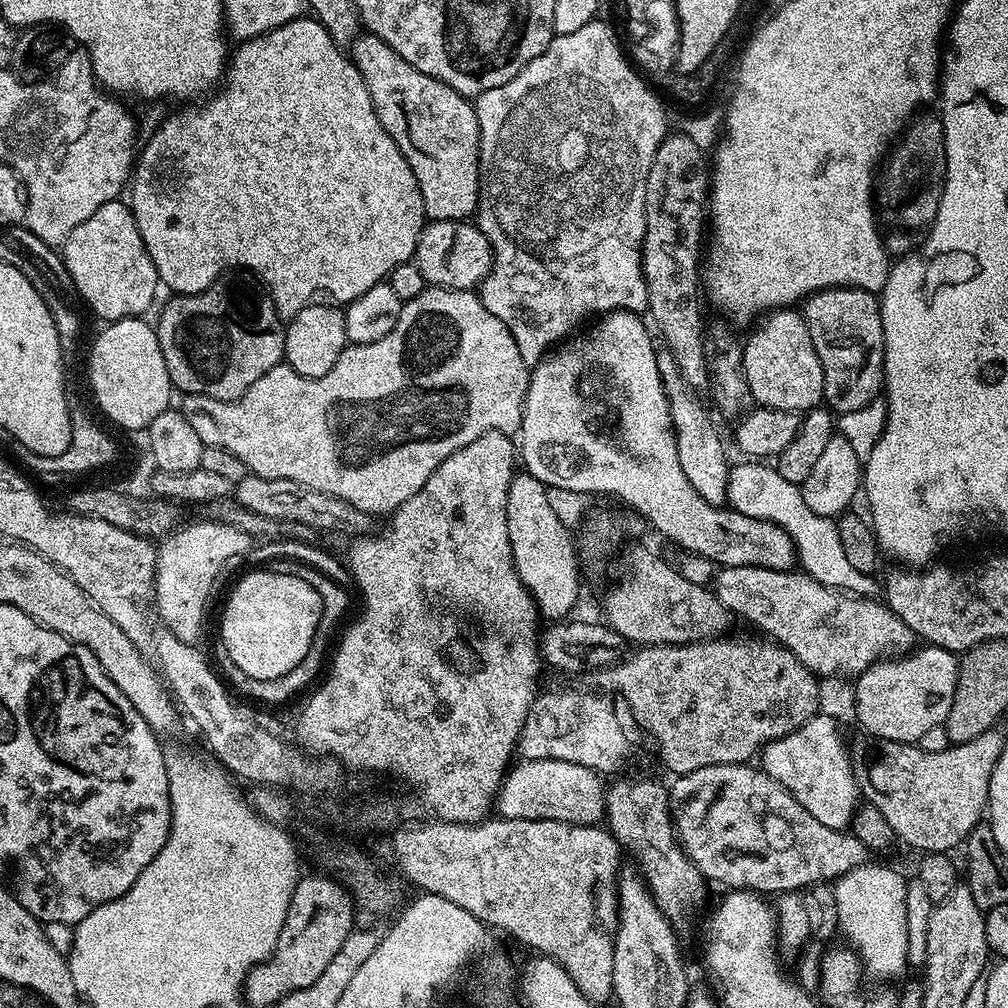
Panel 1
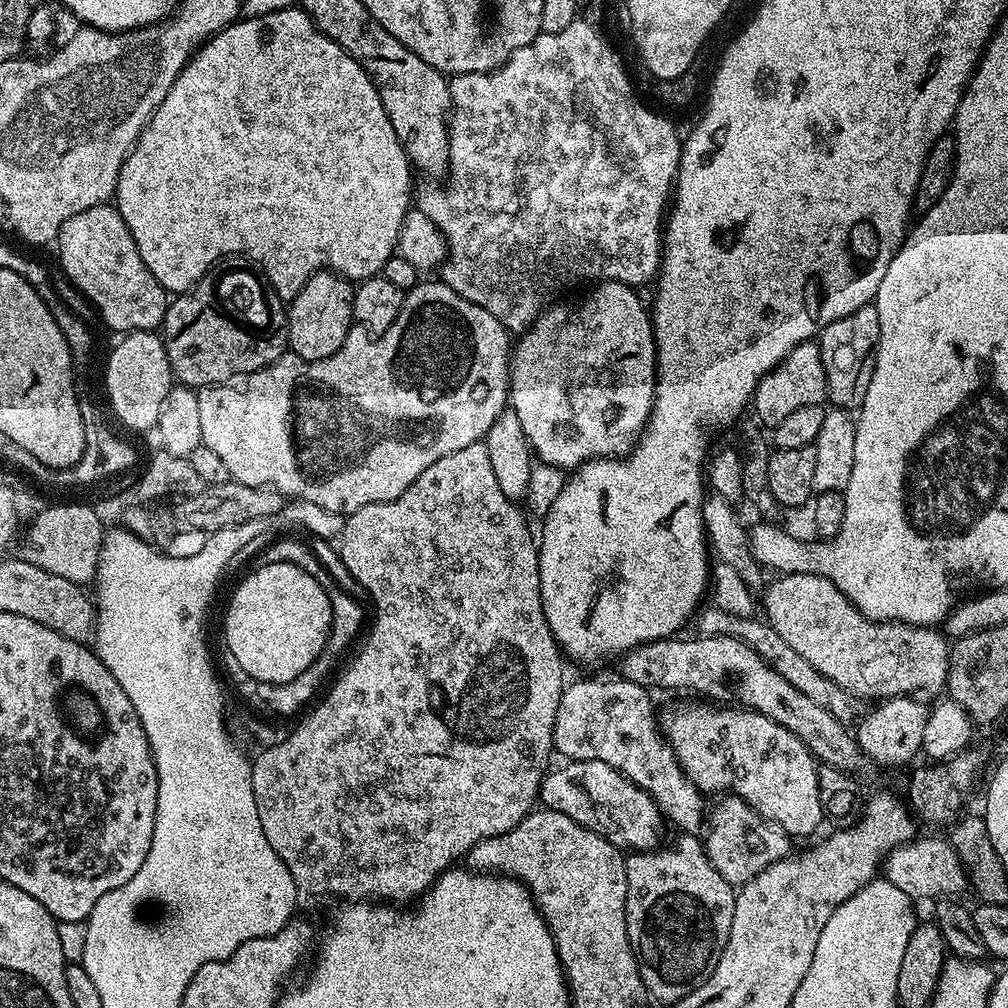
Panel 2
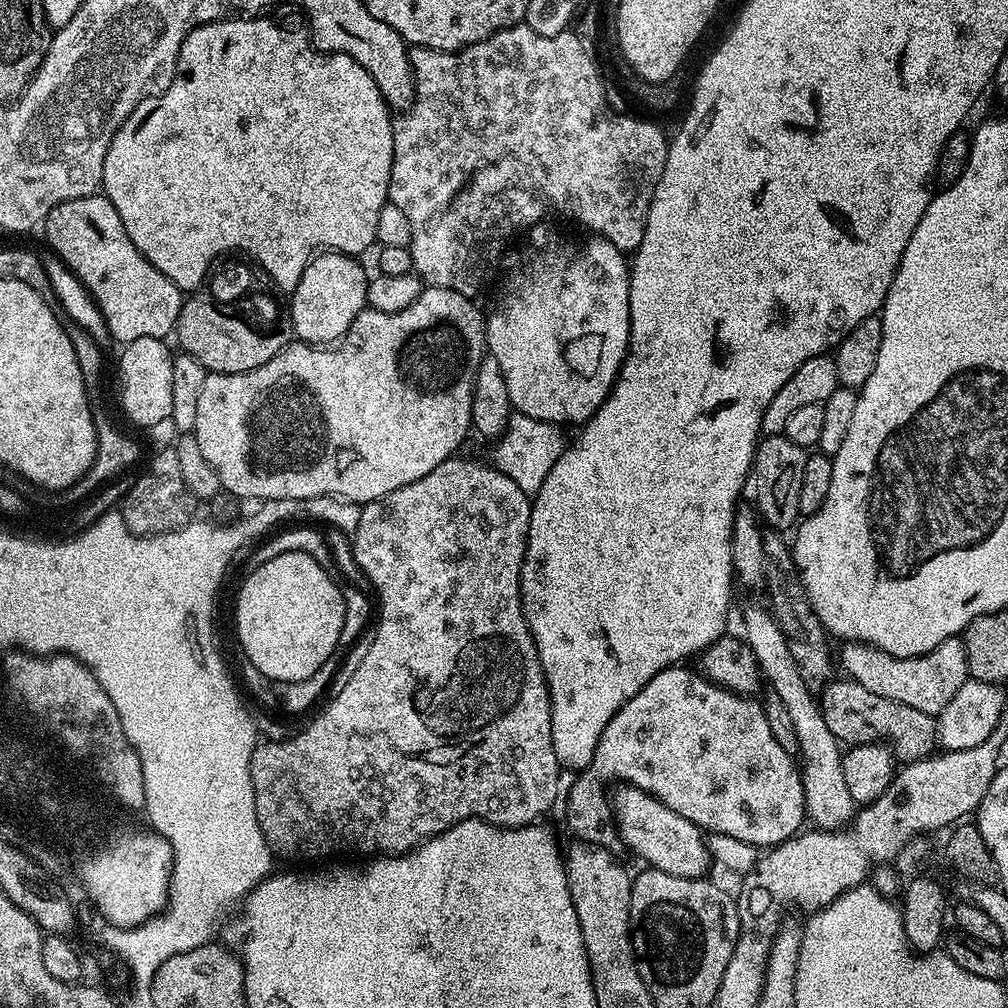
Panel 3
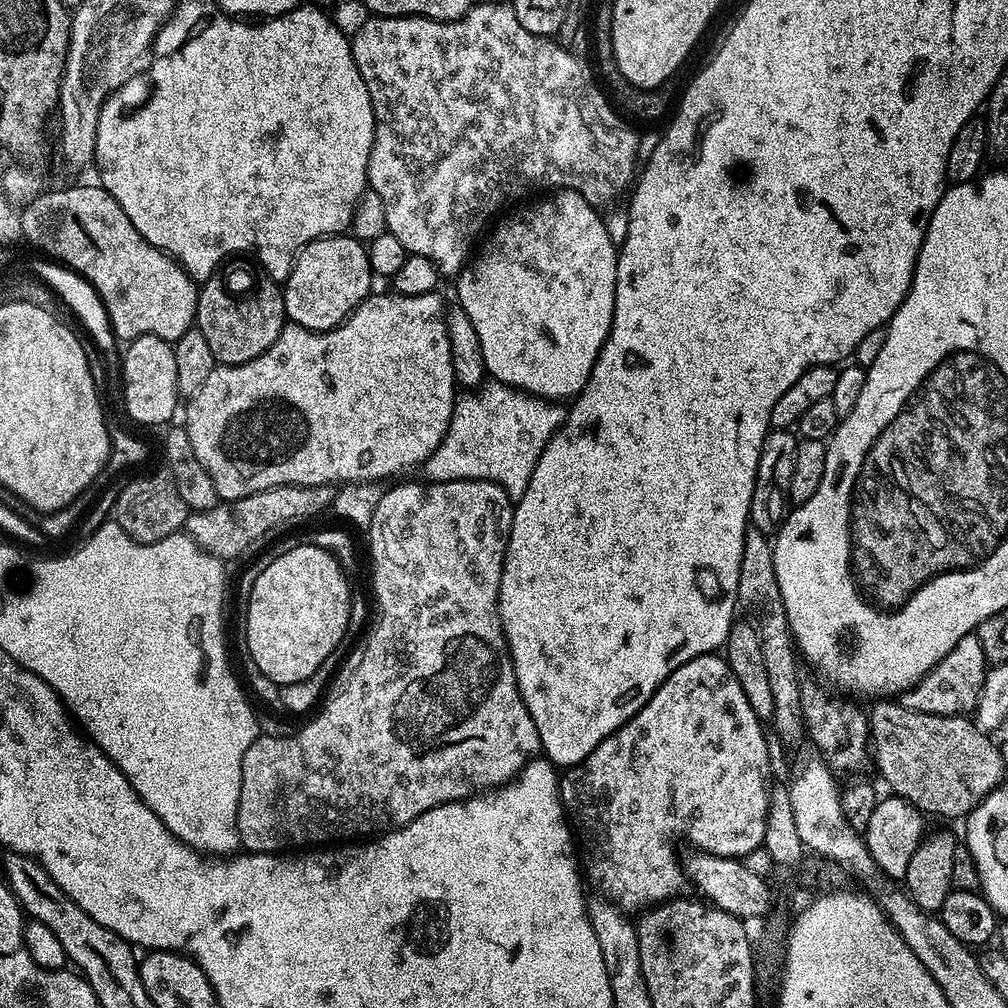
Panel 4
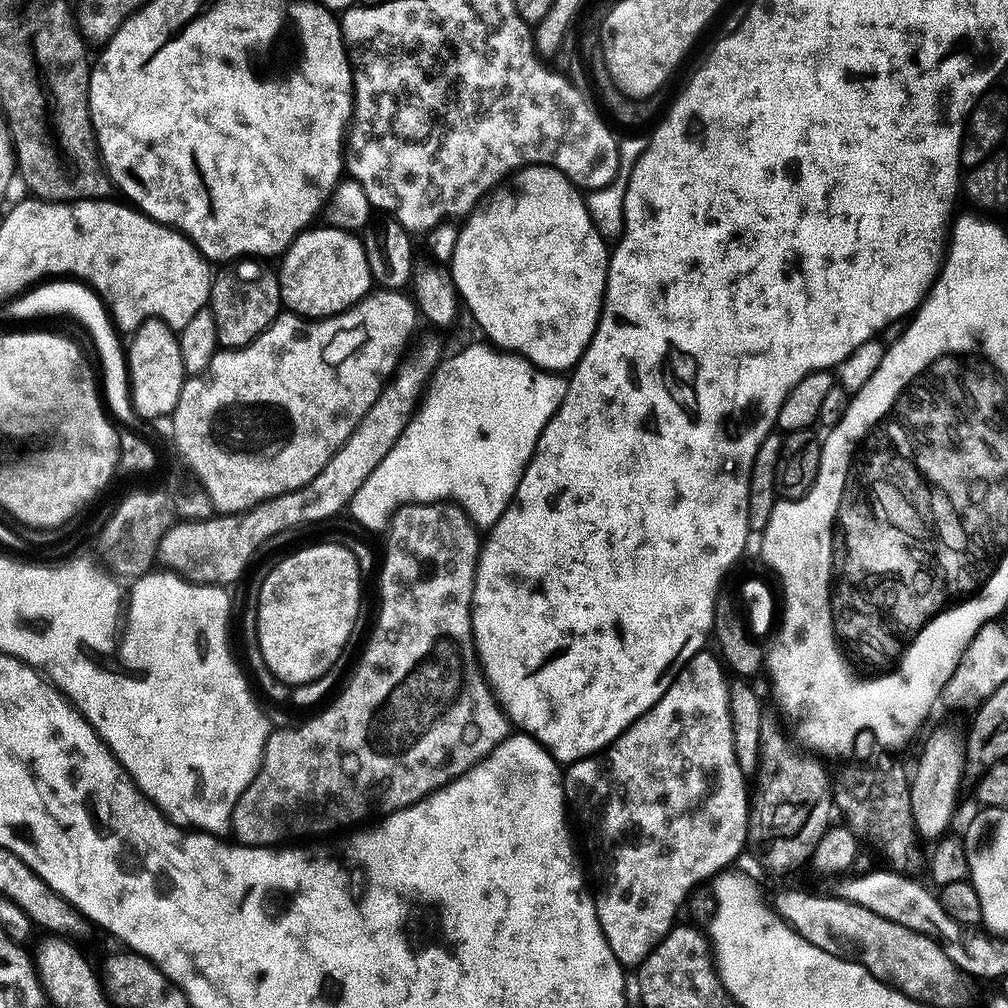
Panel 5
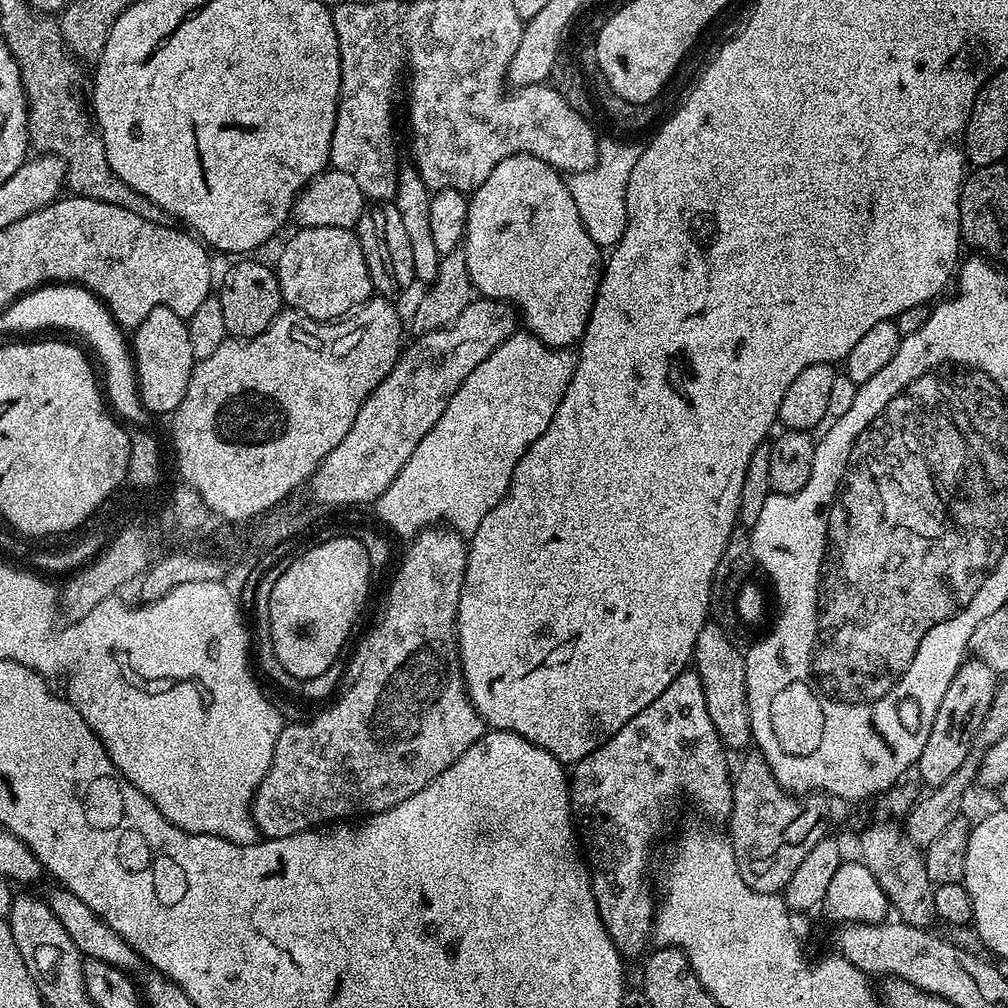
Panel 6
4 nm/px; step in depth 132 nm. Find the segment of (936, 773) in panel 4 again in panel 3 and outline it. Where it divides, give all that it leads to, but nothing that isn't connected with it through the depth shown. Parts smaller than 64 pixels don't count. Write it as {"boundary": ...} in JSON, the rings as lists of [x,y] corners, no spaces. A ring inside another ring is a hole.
{"boundary":[[[836,678],[825,684],[818,696],[822,718],[826,726],[830,726],[830,734],[834,734],[841,745],[883,742],[891,747],[900,762],[924,760],[933,755],[932,744],[937,743],[933,717],[927,716],[922,710],[914,710],[914,706],[902,706],[902,702],[882,698],[882,694],[870,694],[866,686],[854,679],[843,679]]]}

